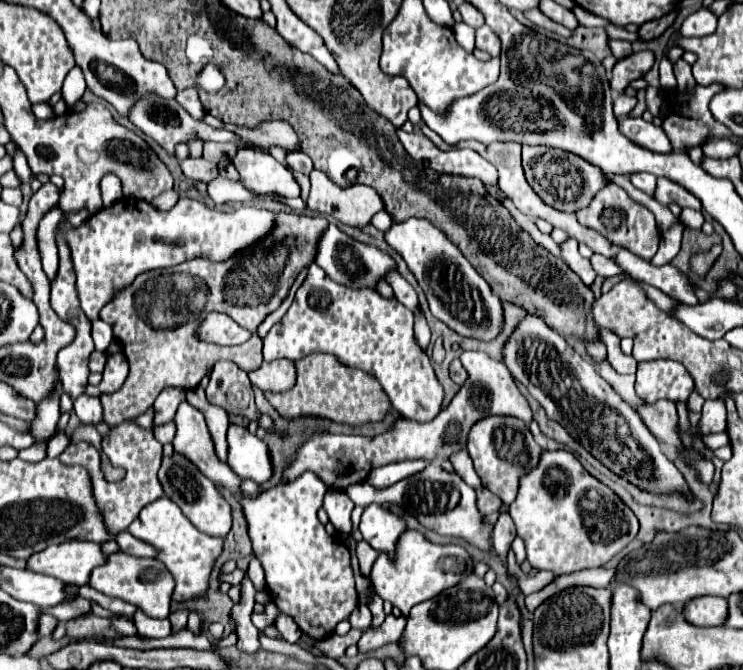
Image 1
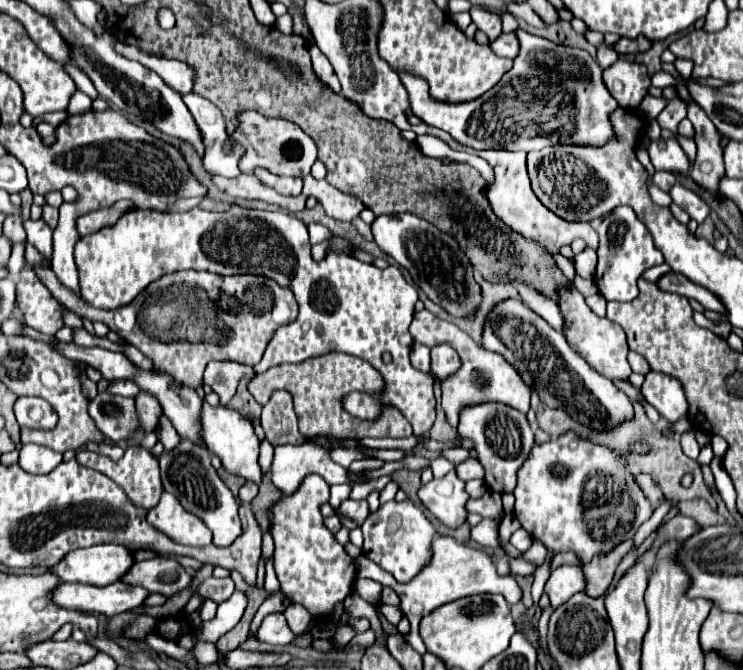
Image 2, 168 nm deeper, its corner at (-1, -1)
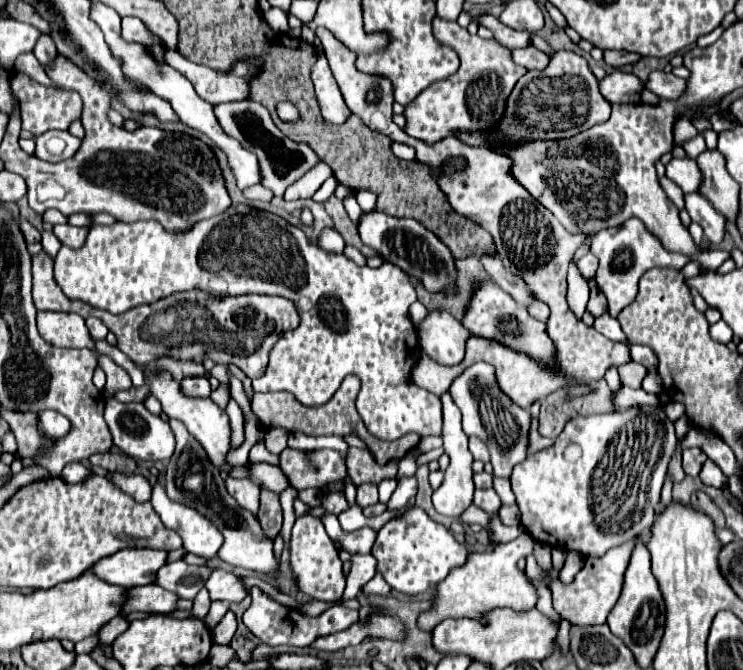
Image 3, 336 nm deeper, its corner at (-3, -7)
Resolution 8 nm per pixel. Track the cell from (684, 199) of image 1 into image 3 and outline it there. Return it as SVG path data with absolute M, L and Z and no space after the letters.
M687 194L685 196L685 208L687 208L691 220L697 222L705 230L705 236L709 238L711 244L721 244L723 242L727 218L723 214L719 214L705 196Z

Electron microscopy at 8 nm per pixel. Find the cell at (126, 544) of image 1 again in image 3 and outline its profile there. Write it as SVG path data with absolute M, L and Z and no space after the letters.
M215 570L207 586L211 600L225 600L231 604L243 602L249 594L249 588L243 584L243 580L233 572L225 572L225 570Z

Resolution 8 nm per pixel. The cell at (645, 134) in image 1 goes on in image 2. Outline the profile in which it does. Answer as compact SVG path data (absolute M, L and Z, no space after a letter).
M669 138L667 142L651 140L647 146L647 152L657 170L665 170L665 172L673 172L673 174L689 172L689 160L675 138Z

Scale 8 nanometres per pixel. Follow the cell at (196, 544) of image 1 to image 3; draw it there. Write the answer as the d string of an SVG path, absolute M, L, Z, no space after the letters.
M159 473L151 494L151 504L161 522L183 538L183 546L191 554L213 558L223 544L223 534L201 512L195 512L195 508L169 500L162 486L163 478L164 474Z

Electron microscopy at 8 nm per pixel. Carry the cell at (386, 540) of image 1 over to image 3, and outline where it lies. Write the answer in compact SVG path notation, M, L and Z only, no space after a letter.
M411 508L403 516L387 522L379 530L373 546L373 556L379 562L377 570L393 590L403 594L419 594L435 588L447 578L451 568L463 566L469 554L469 548L459 544L445 526L431 520L421 508Z

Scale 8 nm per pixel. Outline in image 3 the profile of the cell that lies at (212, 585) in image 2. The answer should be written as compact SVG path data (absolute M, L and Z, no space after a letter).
M227 612L223 616L223 620L213 628L213 636L215 636L215 642L217 644L229 644L233 634L235 634L235 628L237 628L237 620L235 620L235 614L233 612Z

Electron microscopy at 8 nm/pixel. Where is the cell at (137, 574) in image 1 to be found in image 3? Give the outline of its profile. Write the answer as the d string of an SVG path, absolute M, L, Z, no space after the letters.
M183 560L165 564L157 572L157 586L175 592L179 598L195 598L211 574L209 566L191 566Z

